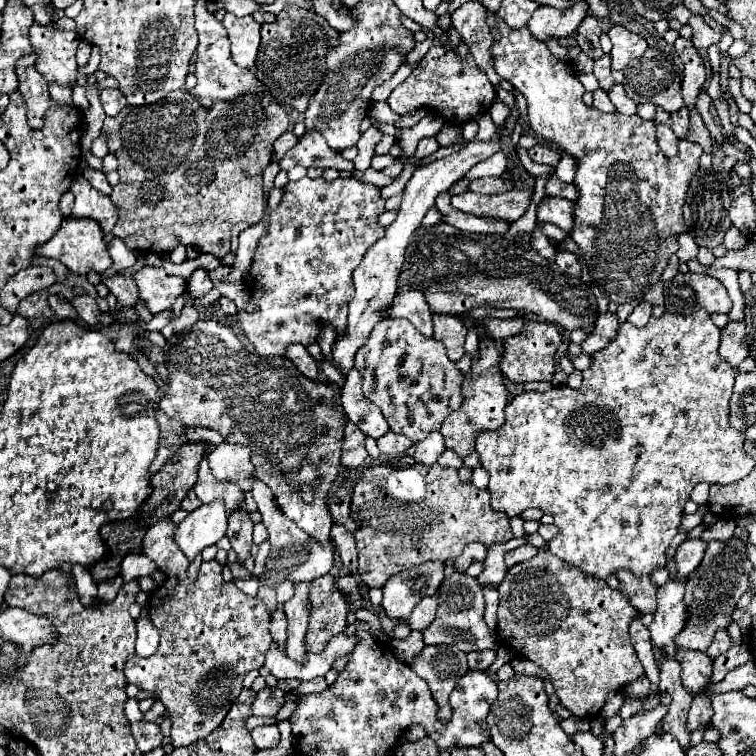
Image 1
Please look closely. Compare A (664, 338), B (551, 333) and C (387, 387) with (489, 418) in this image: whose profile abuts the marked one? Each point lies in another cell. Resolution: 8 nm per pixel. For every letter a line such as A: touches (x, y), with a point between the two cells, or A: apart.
A: touches (492, 430)
B: touches (499, 360)
C: touches (459, 405)

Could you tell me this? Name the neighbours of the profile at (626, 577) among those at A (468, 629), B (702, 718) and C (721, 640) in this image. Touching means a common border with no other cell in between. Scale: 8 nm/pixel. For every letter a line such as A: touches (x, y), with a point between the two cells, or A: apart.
A: apart
B: apart
C: apart

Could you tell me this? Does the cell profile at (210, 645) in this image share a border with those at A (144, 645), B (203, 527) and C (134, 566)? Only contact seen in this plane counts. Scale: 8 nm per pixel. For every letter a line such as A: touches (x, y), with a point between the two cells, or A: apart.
A: touches (158, 635)
B: touches (178, 546)
C: touches (154, 562)

